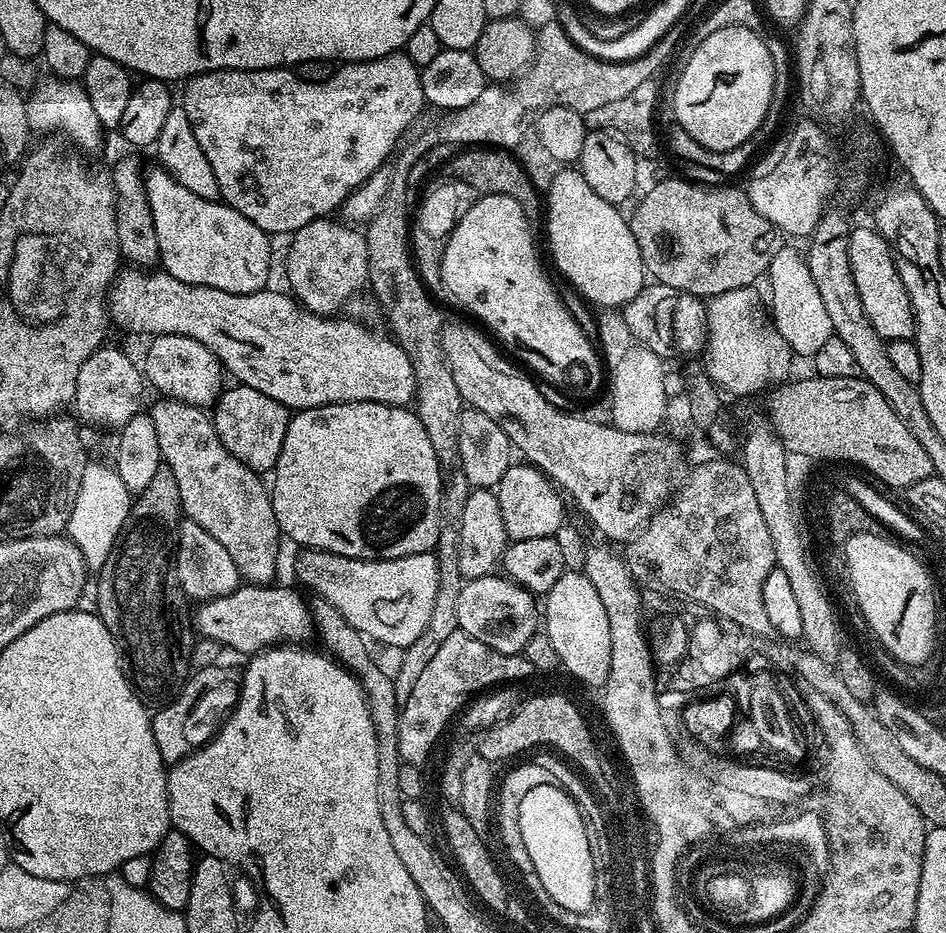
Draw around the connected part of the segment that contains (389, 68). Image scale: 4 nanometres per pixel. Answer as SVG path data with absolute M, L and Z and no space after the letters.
M403 54L383 56L377 60L357 60L345 63L343 66L337 67L332 76L326 78L326 82L317 84L306 82L301 76L296 75L295 71L288 68L263 68L262 70L220 68L217 72L203 72L200 76L191 77L183 88L182 106L192 123L194 138L198 138L198 146L202 146L202 154L206 154L206 162L210 162L210 170L214 170L214 178L218 178L219 199L234 210L238 210L238 214L250 218L250 222L254 222L254 226L258 226L269 234L275 234L275 232L294 234L299 228L310 222L331 217L341 207L348 195L362 186L372 174L388 164L386 163L388 155L390 155L390 160L401 143L400 135L415 122L416 115L422 110L425 111L426 108L420 81L420 69L414 62L410 62L408 56Z

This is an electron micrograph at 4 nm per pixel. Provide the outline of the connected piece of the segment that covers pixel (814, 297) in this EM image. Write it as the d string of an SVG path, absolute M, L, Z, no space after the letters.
M784 244L777 254L774 254L768 266L766 281L770 286L770 304L772 306L771 323L785 342L790 351L800 356L816 356L819 348L828 338L835 335L831 319L823 305L822 296L815 288L810 275L807 259L790 244Z

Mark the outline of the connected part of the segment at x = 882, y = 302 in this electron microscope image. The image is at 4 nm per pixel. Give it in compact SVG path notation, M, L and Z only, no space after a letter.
M853 227L848 238L850 270L854 276L854 286L858 288L858 298L862 300L862 310L866 310L866 318L870 318L874 330L878 330L885 342L912 340L916 334L916 315L912 313L906 286L902 286L896 260L882 234L875 227L867 227Z

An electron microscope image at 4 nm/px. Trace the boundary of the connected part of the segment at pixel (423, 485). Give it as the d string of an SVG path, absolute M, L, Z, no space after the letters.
M342 402L327 404L321 408L306 408L297 411L288 421L286 438L282 442L282 454L278 454L278 462L274 469L272 484L270 480L270 495L274 506L274 518L278 522L281 533L288 536L304 550L317 552L333 552L355 560L389 560L402 558L410 554L431 552L438 542L440 529L440 503L442 502L442 482L438 458L434 458L434 446L430 446L430 437L422 430L422 422L416 417L415 411L407 407L395 408L389 404L378 402Z

